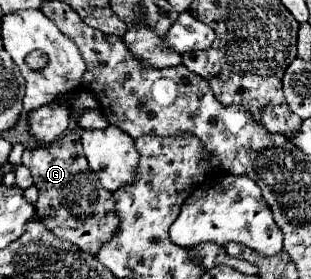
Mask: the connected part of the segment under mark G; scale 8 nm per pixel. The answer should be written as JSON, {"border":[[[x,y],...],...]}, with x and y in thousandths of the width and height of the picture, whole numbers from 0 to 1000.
{"border":[[[260,455],[215,470],[177,513],[119,527],[93,548],[87,599],[106,620],[106,663],[125,677],[119,771],[196,857],[241,871],[260,900],[312,914],[325,878],[376,828],[376,778],[363,771],[363,699],[318,670],[312,627],[293,620],[260,534]]]}

